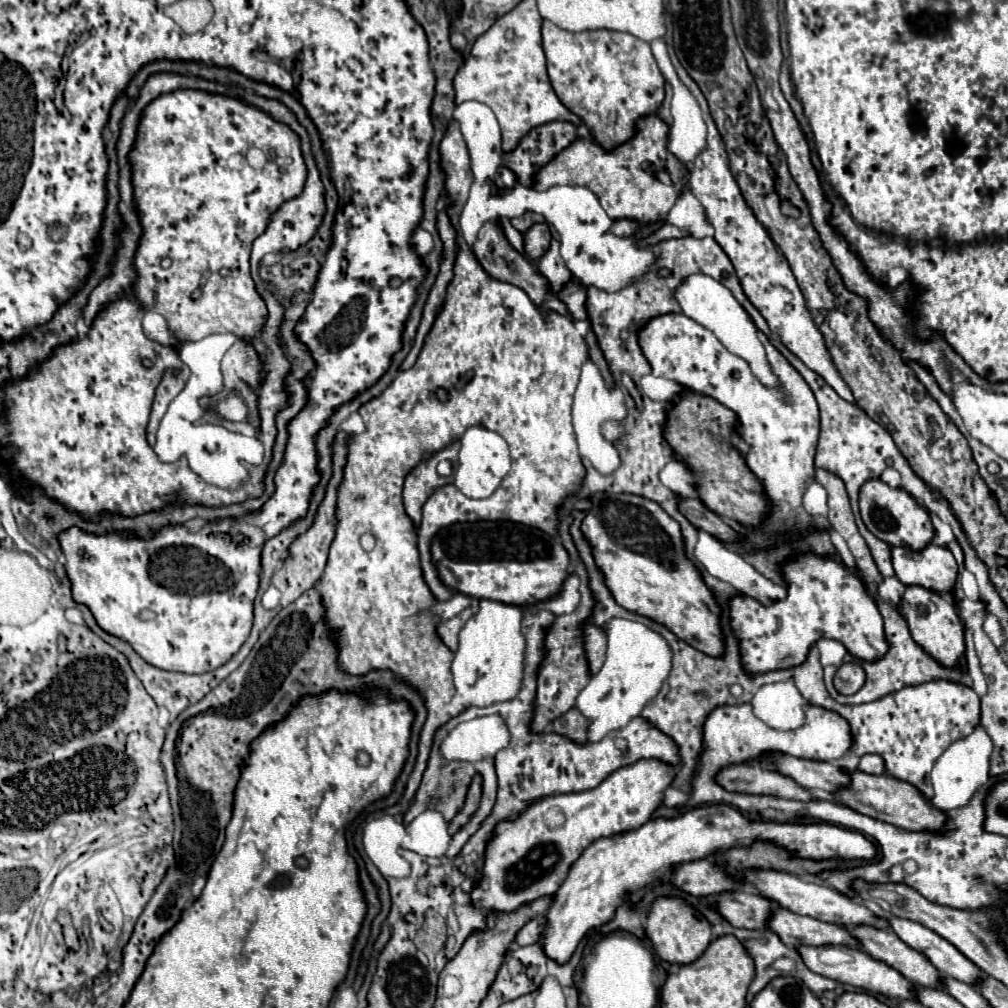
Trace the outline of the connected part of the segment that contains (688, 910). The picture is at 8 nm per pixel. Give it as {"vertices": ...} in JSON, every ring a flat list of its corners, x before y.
{"vertices":[[657,897,653,901,651,911,649,911,645,931,647,931,647,937,653,941,653,945,657,949,657,955,663,961,677,963,677,965,693,963,697,957,701,957,701,953,711,943,711,925,709,925,709,921,697,917,693,907,687,905,679,897]]}

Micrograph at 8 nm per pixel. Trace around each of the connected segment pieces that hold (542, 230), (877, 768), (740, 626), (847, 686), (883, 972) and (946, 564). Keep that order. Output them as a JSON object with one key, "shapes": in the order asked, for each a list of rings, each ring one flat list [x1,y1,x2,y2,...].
{"shapes":[[[535,223,527,233,525,233,525,251,529,255,529,259,539,259,551,243,551,231,549,225,545,223]],[[863,755,859,759,859,769,863,773,871,773,871,775,881,775,885,773,885,763,879,755]],[[809,553,787,563,783,575,789,585,785,601,765,605,747,595,731,599,731,627,739,637,747,673,757,675,795,667,805,661,809,647,821,637,841,641,853,657,863,661,875,661,875,657,887,653,883,617,877,603,843,563]],[[845,663,835,673,835,689,843,695,857,693,865,683,865,671,859,663]],[[839,945,839,947,799,947,799,953,801,953,805,965,813,973,819,973,823,977,829,977,829,979,835,979,835,981,841,981,841,983,849,983,853,987,867,989,871,993,883,993,883,995,899,999,899,1001,915,999,915,993,911,993,911,985,913,985,911,981,907,981,891,965,887,965,887,963,883,963,879,959,873,959,865,951]],[[933,543,917,553,907,547,893,547,893,567,903,585,919,585,935,593,953,591,959,573,953,553]]]}

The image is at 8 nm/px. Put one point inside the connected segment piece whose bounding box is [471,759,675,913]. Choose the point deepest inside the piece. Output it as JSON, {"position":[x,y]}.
{"position":[524,860]}

